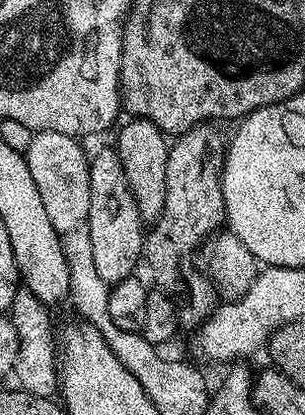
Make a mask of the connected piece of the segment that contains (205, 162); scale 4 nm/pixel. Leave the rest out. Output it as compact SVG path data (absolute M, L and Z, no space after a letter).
M217 125L193 126L192 129L177 135L169 143L168 164L164 172L164 208L158 219L149 227L144 238L145 257L151 258L155 268L159 270L157 285L167 292L186 290L186 299L180 302L180 322L183 327L190 326L189 328L197 327L205 322L220 302L219 291L196 261L203 243L215 237L227 225L226 205L222 191L222 166L226 162L228 142L225 137L222 139L221 132L214 126Z

